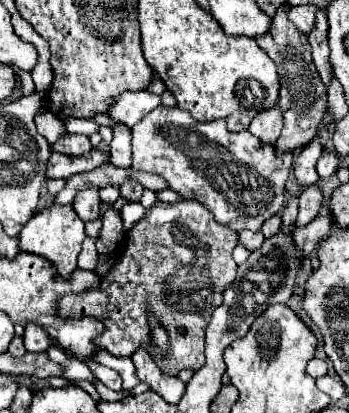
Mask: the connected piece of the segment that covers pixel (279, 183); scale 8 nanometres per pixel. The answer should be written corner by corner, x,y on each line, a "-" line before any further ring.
157,106
151,114
147,114
133,132
133,168
159,174
167,180
169,188
175,190
181,198
193,198
211,210
213,218
235,230
261,232
261,224
279,214
285,204
285,182
289,178
289,168
293,164
293,154
275,154
275,146
267,146
259,142
249,130
229,132
223,120
213,122
197,122
191,114
175,108

